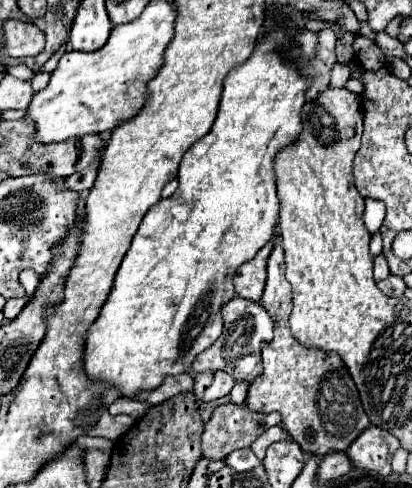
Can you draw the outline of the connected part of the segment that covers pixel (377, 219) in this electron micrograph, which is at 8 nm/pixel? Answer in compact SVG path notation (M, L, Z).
M366 198L366 210L364 210L364 224L368 228L370 234L378 232L382 222L384 222L384 204L380 200L374 200L374 198Z

